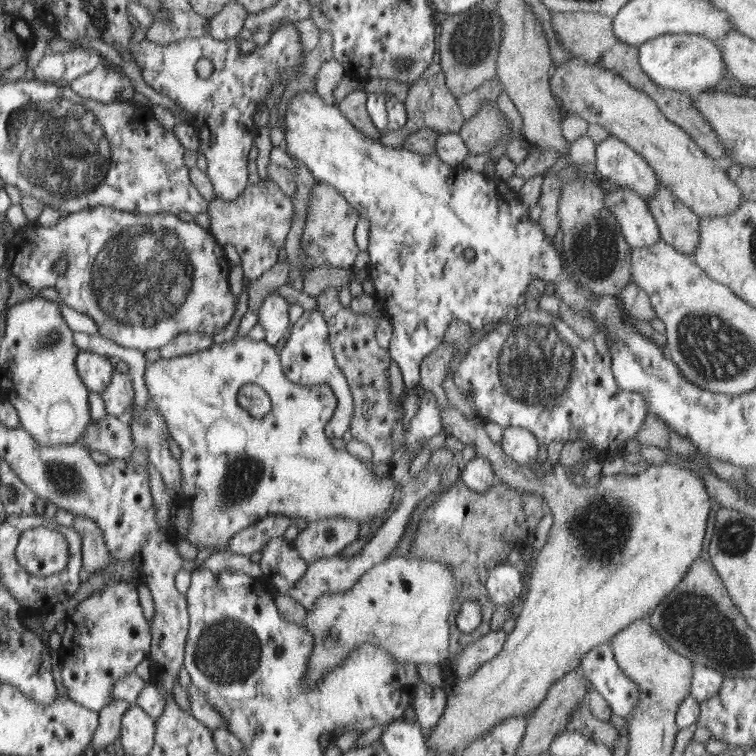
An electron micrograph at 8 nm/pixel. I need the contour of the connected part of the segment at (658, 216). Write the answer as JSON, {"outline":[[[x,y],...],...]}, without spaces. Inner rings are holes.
{"outline":[[[661,183],[658,190],[656,190],[656,194],[654,194],[654,198],[650,198],[647,204],[658,225],[660,238],[673,246],[682,255],[693,256],[700,240],[699,226],[701,220],[699,216],[695,215],[690,207],[686,207],[678,198],[674,197],[674,194]]]}

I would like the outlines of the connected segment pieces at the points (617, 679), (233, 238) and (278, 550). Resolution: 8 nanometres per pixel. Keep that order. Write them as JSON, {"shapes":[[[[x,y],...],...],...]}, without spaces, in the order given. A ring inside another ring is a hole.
{"shapes":[[[[607,643],[592,648],[581,660],[580,669],[584,677],[592,683],[591,686],[598,690],[606,699],[614,714],[625,718],[628,718],[632,714],[639,701],[639,692],[636,683],[632,683],[632,679],[628,679],[623,674],[623,671],[618,667],[616,660],[613,658],[612,650]]],[[[268,178],[256,182],[256,184],[249,184],[246,190],[243,192],[240,198],[234,200],[234,202],[226,202],[218,196],[212,198],[210,202],[210,232],[217,237],[217,240],[222,243],[222,246],[226,244],[232,244],[238,251],[240,259],[242,259],[240,265],[241,273],[249,280],[254,280],[262,277],[270,268],[273,268],[278,261],[278,254],[284,246],[284,240],[290,232],[290,226],[292,226],[292,218],[294,218],[294,210],[292,210],[292,200],[288,198],[280,186],[276,182],[272,182]]],[[[274,537],[260,551],[262,558],[258,564],[263,576],[274,584],[279,594],[288,592],[307,571],[307,561],[284,537]]]]}

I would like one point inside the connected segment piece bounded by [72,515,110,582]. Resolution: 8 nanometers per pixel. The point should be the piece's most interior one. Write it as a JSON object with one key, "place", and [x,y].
{"place":[95,551]}

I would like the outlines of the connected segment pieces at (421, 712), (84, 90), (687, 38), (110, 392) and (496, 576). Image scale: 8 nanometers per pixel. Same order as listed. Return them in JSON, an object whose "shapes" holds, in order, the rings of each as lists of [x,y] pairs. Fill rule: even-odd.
{"shapes":[[[[422,683],[417,688],[416,704],[412,710],[412,719],[421,725],[424,735],[439,723],[447,705],[446,690],[443,687],[434,688]]],[[[102,64],[67,85],[72,87],[78,96],[99,100],[104,104],[130,101],[136,92],[130,79],[123,72]]],[[[663,34],[647,40],[639,47],[642,70],[658,85],[684,92],[699,93],[714,90],[724,76],[725,62],[719,45],[701,34]]],[[[120,371],[114,372],[113,382],[101,392],[101,397],[108,415],[126,416],[135,402],[135,390],[131,383],[131,376]]],[[[500,562],[490,571],[486,586],[492,602],[498,600],[508,600],[512,602],[514,598],[520,597],[522,582],[520,582],[520,572],[516,567],[510,566],[509,562]]]]}

